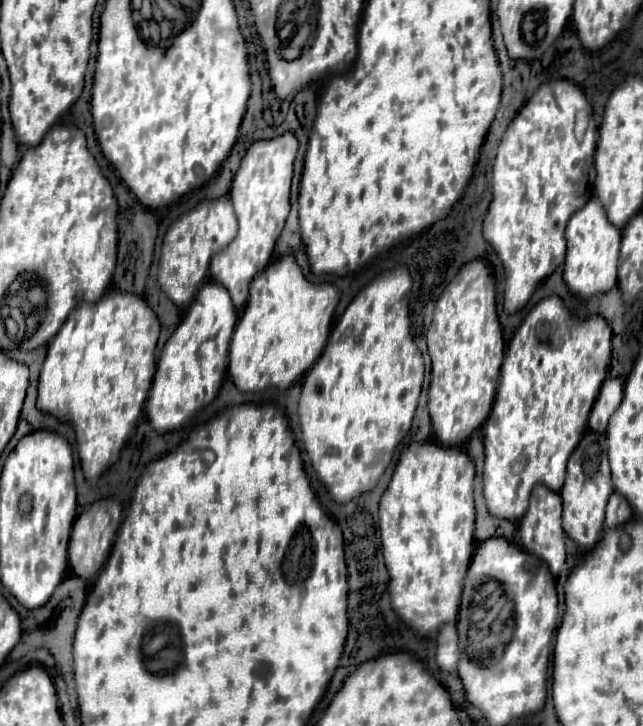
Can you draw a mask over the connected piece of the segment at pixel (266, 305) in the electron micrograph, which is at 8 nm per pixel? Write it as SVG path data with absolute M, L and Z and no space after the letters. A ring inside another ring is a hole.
M280 257L258 273L230 343L228 373L234 385L242 393L250 393L268 387L288 389L298 383L326 345L338 295L334 285L308 283L292 257Z

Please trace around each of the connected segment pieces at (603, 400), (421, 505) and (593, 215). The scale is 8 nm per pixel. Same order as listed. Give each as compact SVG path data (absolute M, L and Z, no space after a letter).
M610 379L602 385L600 395L592 407L590 413L590 429L596 433L604 433L608 427L608 421L612 413L618 409L622 401L622 381L620 379Z
M412 443L408 445L400 459L398 459L398 465L394 469L394 475L392 475L392 481L386 489L386 493L382 495L380 499L380 531L382 531L382 555L384 555L384 561L386 561L386 569L390 573L390 583L388 583L388 593L390 593L390 603L392 603L392 609L396 611L396 615L410 627L414 629L420 637L424 639L430 639L430 637L436 637L438 631L448 625L448 623L456 623L456 617L458 617L458 611L460 611L460 595L462 595L462 589L464 589L464 577L466 577L466 571L470 567L470 559L474 555L474 549L476 549L476 539L474 539L474 495L472 495L472 481L474 481L474 463L472 459L458 447L442 447L438 443Z
M592 197L580 211L576 211L570 217L570 221L566 225L568 251L566 251L566 261L564 261L564 281L570 289L570 293L576 293L584 299L590 299L596 293L606 293L618 285L616 265L618 265L618 255L620 255L620 239L622 239L622 231L606 219L606 213L602 211L602 203L598 203L596 197Z

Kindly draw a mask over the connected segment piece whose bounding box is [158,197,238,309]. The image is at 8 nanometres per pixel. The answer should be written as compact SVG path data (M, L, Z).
M228 197L216 201L202 201L198 207L180 215L172 223L172 229L168 229L162 245L158 285L176 307L186 309L194 301L198 289L208 277L212 255L224 251L232 243L236 233L238 233L238 223L236 223L234 207Z

